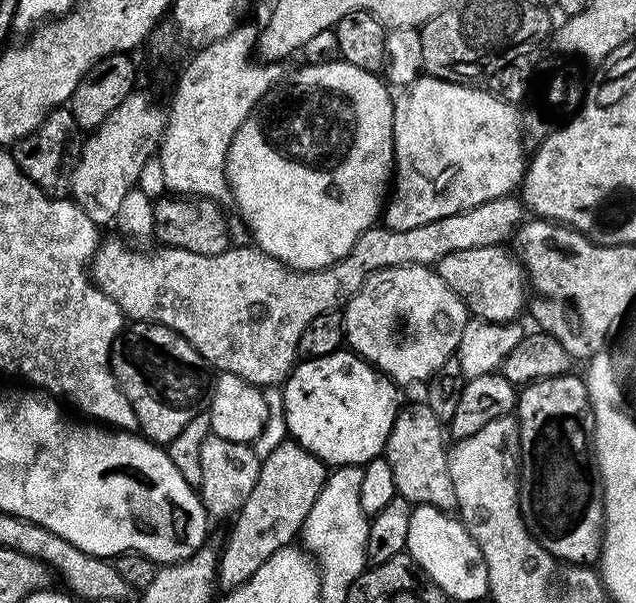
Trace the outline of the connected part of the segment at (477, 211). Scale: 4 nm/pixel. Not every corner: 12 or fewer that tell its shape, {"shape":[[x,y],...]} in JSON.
{"shape":[[516,194],[415,229],[368,227],[296,271],[106,238],[91,278],[210,368],[284,384],[299,337],[377,271],[508,244]]}

